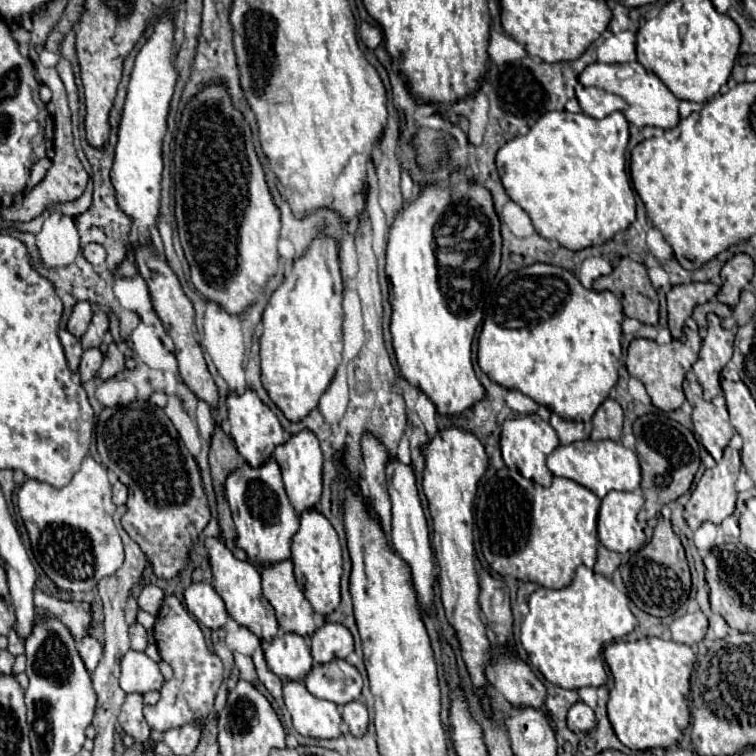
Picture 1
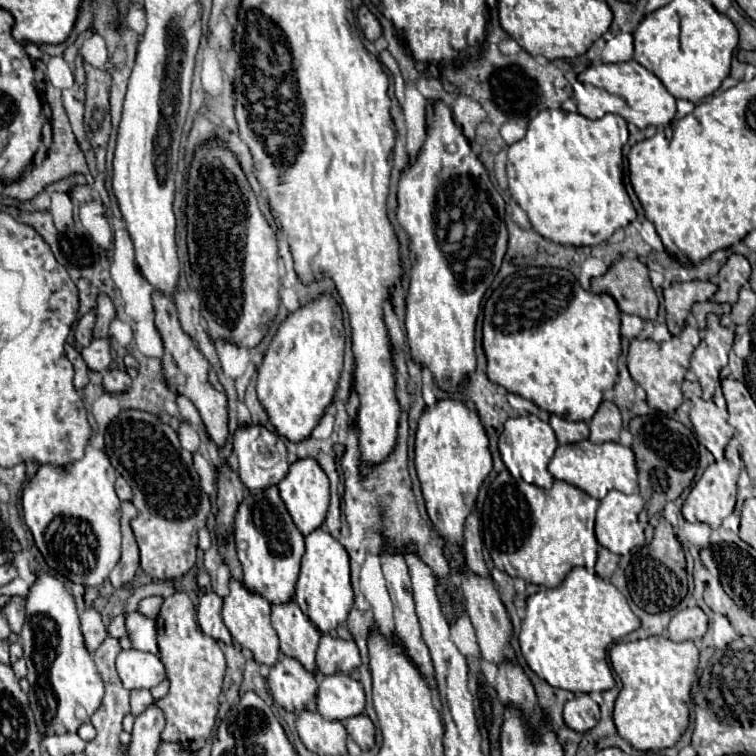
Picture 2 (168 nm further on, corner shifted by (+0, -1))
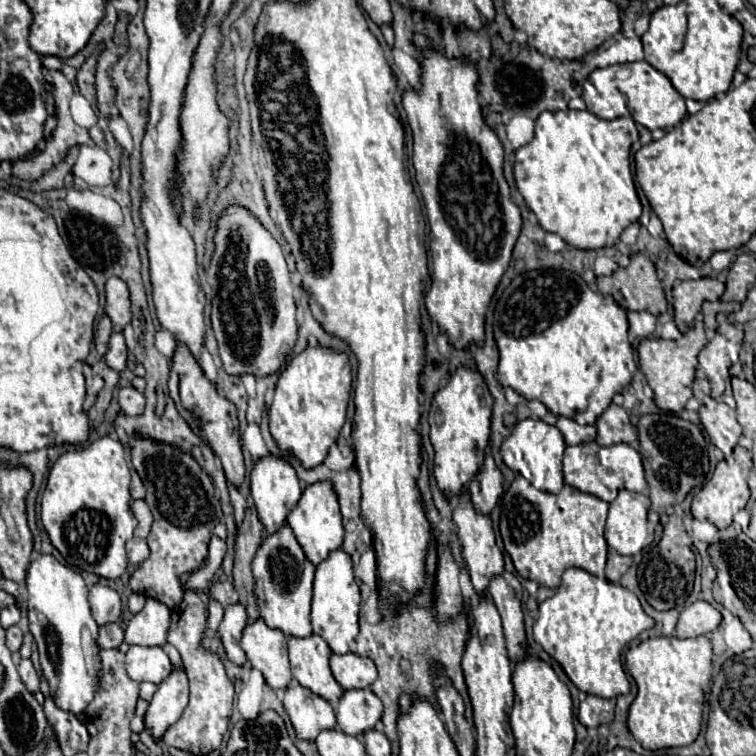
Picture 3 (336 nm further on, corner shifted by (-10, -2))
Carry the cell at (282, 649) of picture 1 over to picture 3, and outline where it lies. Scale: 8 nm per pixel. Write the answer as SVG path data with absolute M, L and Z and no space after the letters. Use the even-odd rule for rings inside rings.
M291 683L283 695L285 711L301 739L315 739L319 731L335 727L335 709L327 699L299 687L299 683Z

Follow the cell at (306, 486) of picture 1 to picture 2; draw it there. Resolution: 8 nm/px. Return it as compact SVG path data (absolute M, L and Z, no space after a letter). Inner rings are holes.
M313 458L297 460L295 464L291 464L289 474L279 482L277 488L279 488L281 500L285 502L285 508L291 514L293 524L299 528L299 532L303 536L307 536L313 530L323 526L325 516L327 516L327 508L329 508L329 478L321 470L321 466L317 462L313 462Z

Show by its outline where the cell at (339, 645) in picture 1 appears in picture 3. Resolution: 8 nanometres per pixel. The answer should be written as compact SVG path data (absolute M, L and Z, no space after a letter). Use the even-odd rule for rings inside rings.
M333 653L331 655L331 671L343 689L369 687L377 677L375 663L369 657L361 657L357 653L347 653L347 655Z

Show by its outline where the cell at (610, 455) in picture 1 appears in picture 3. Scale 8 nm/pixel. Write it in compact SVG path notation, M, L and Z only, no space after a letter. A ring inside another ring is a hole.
M591 441L567 447L563 455L563 477L567 485L583 493L591 493L607 503L611 503L621 489L635 493L643 493L647 489L641 455L627 443L615 443L611 447L603 447Z

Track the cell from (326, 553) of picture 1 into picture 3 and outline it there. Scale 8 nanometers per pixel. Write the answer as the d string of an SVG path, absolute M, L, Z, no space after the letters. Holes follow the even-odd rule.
M343 549L331 551L323 563L317 565L315 583L313 583L313 603L311 603L311 623L313 633L321 635L333 653L347 653L349 643L359 633L359 603L361 603L361 591L353 575L353 563L351 557Z

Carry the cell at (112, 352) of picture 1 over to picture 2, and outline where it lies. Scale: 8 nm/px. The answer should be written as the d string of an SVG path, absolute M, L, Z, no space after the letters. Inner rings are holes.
M107 370L103 372L103 386L109 394L125 394L131 388L131 378L123 370Z

